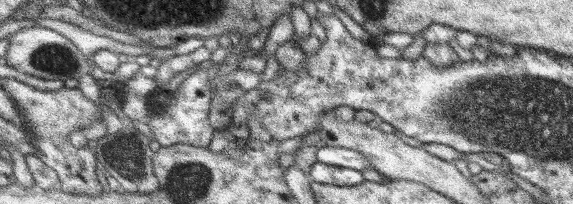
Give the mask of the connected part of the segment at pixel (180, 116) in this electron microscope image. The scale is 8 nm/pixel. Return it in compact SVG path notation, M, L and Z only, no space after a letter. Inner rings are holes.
M200 66L200 69L181 82L176 91L171 93L172 99L168 99L168 93L158 90L149 96L147 107L154 113L154 117L149 118L147 124L154 137L154 142L158 142L161 147L185 143L208 148L215 130L208 120L210 102L213 98L208 80L212 74L208 66Z

